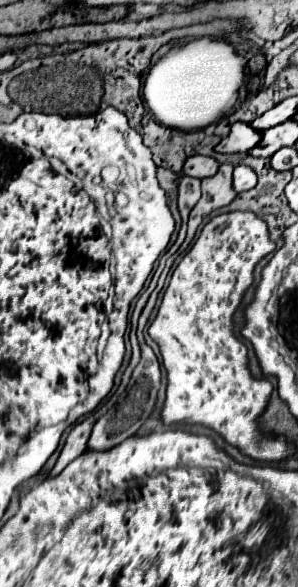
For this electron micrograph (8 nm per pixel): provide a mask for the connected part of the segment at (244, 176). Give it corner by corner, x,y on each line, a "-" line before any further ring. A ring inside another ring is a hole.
235,166
235,172
233,172
233,188
235,188
235,192
251,190
255,184
257,184
257,174
251,168

